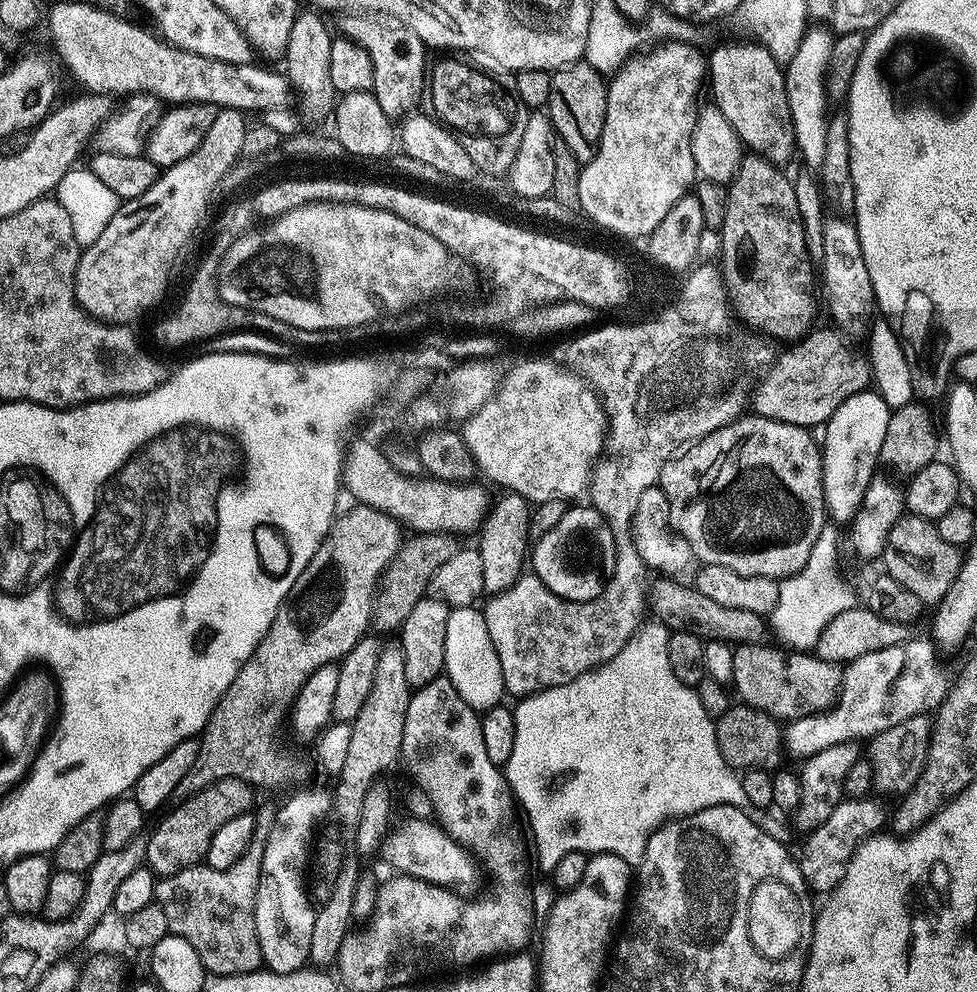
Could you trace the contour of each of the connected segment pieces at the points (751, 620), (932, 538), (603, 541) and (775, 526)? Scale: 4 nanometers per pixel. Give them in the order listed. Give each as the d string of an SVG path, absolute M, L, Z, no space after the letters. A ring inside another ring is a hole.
M660 578L650 588L650 612L659 623L673 632L694 634L701 640L717 640L723 644L739 646L741 644L763 644L770 636L770 624L767 619L754 610L734 610L734 606L718 606L694 586L676 584L675 579Z
M905 514L898 522L894 522L886 538L882 563L883 571L894 578L894 582L902 582L902 586L906 586L906 590L915 594L925 606L935 606L946 594L946 590L950 590L960 569L961 559L961 549L943 541L933 521Z
M591 506L569 507L562 514L562 522L558 522L558 526L554 526L554 530L550 530L545 536L541 536L535 541L530 552L530 568L551 592L558 594L558 598L563 600L572 600L575 604L581 604L601 596L616 569L616 536L610 530L604 513L599 508Z
M746 414L735 423L714 430L714 434L662 466L658 487L666 494L672 528L690 542L692 555L701 565L726 566L743 576L765 576L774 581L792 576L806 566L826 522L822 448L812 435L807 428Z

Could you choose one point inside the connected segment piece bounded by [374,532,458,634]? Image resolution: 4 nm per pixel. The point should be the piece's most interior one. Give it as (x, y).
(406, 582)

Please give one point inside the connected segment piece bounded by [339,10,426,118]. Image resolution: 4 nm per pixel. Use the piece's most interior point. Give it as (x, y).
(397, 54)

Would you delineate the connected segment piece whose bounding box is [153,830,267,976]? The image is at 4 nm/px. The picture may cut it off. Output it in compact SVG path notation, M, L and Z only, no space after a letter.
M260 830L250 838L250 845L242 858L226 870L214 870L207 864L187 867L178 875L157 879L154 902L159 905L166 917L169 933L184 938L198 954L201 969L212 976L237 976L238 974L259 971L263 965L261 948L257 942L256 900L261 882L262 856L265 854L267 835Z

